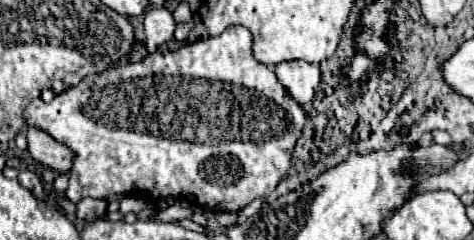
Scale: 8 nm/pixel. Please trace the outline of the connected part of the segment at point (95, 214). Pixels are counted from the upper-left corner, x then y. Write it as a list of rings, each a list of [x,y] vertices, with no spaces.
[[[86,197],[78,203],[78,211],[76,215],[84,221],[94,221],[94,219],[102,219],[106,215],[108,209],[108,201],[106,199],[94,199],[94,197]]]

